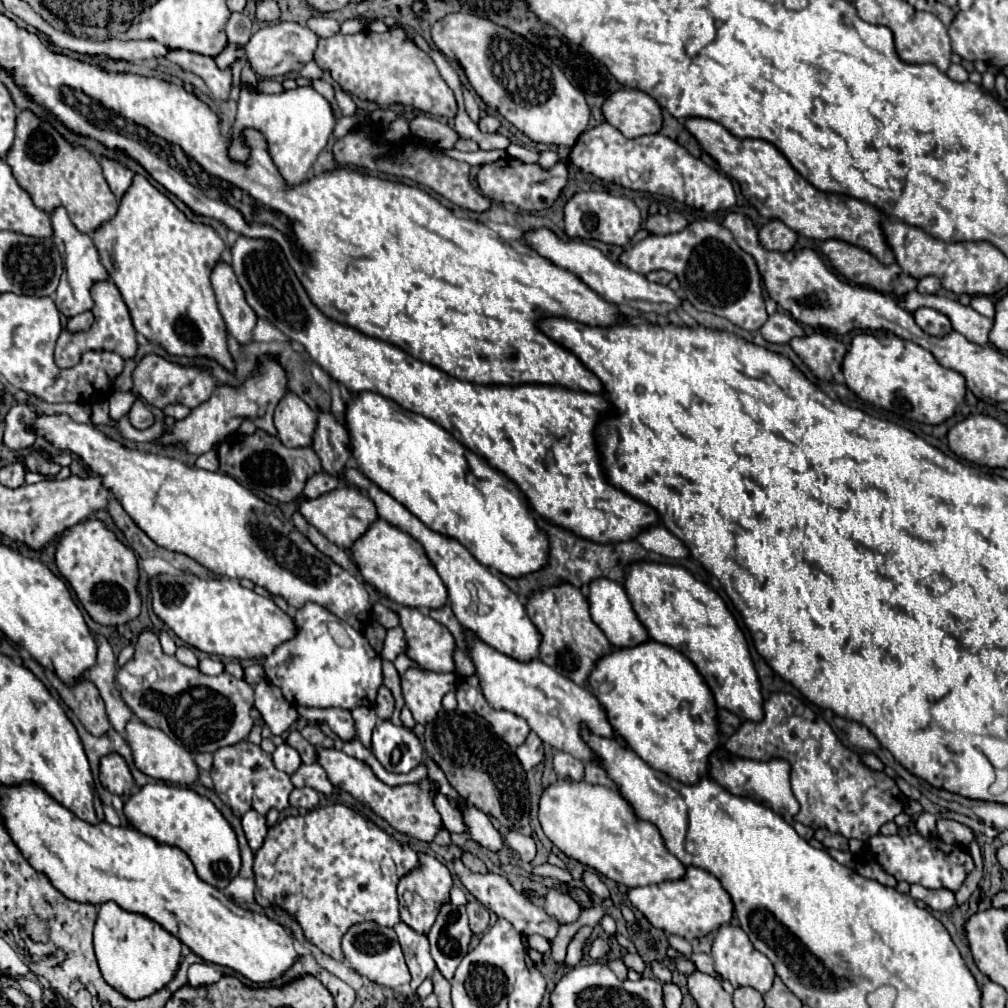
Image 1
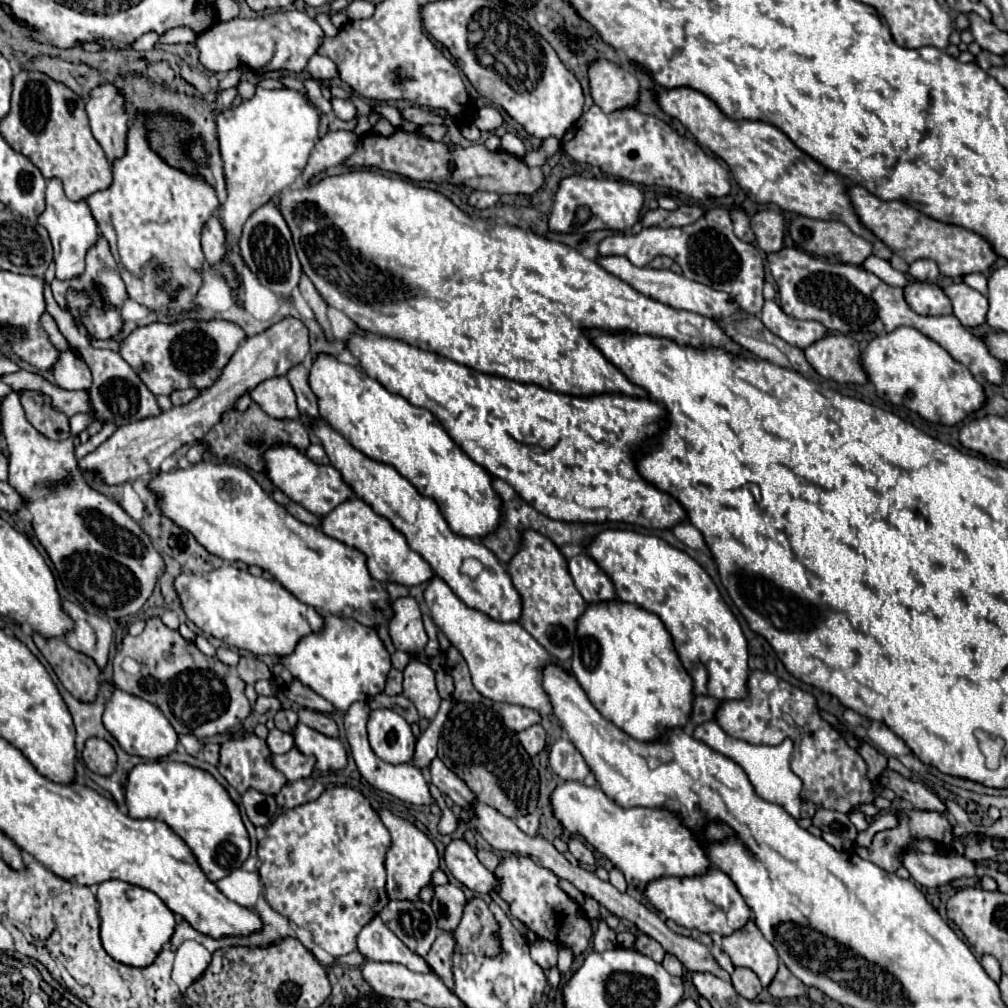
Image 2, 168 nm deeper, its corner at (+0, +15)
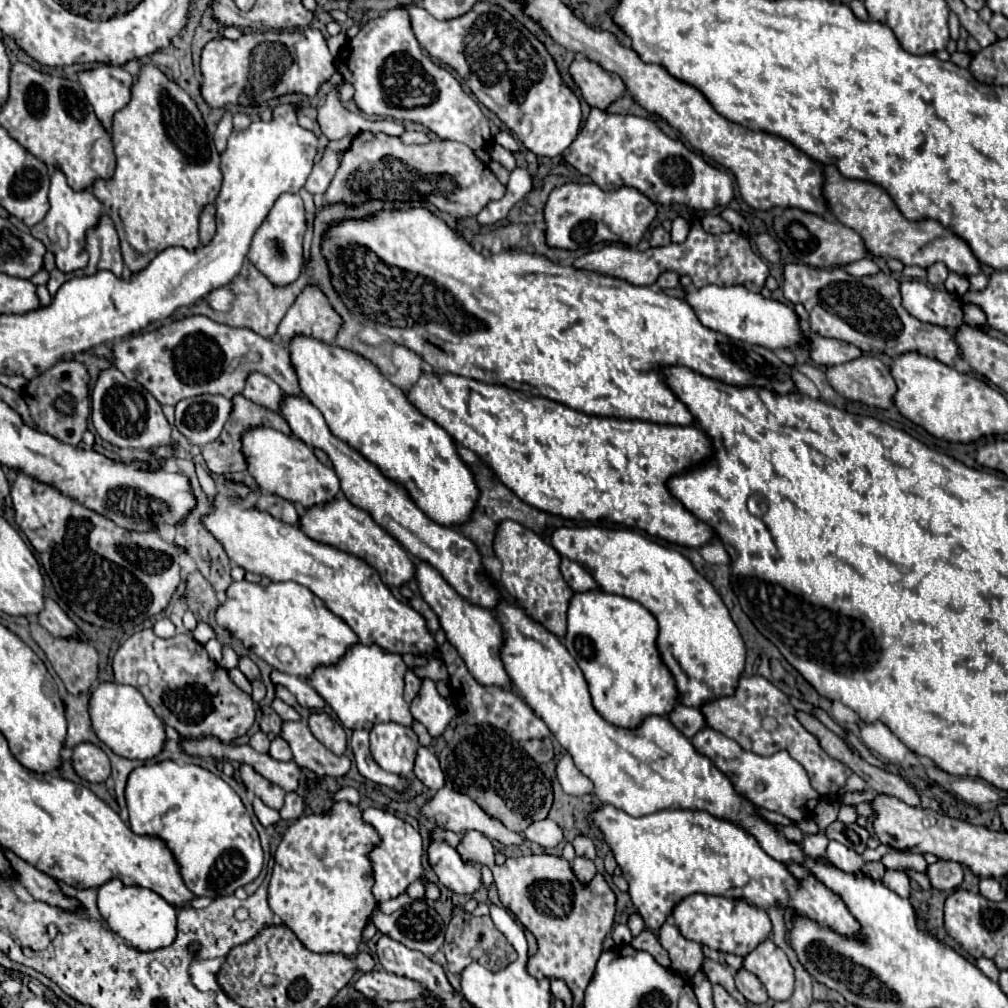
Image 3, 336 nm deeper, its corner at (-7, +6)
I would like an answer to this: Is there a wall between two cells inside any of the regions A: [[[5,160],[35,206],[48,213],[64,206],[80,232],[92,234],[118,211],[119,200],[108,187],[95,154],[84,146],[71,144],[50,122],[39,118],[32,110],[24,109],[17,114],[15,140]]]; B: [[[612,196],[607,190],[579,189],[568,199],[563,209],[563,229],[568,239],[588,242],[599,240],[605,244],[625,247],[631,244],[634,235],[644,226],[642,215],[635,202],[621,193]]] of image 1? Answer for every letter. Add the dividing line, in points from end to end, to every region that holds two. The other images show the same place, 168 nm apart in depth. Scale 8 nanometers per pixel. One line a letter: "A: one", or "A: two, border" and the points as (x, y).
A: one
B: one

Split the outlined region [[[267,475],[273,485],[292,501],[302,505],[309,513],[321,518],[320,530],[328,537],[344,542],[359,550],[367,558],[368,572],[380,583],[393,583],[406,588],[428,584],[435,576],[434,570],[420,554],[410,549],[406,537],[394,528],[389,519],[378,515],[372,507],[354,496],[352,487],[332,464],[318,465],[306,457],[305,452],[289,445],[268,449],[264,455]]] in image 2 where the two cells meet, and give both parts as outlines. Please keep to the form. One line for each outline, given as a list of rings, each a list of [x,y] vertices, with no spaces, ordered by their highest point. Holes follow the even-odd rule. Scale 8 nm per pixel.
[[[289,445],[268,449],[264,455],[267,475],[273,485],[280,489],[292,501],[302,505],[309,513],[320,518],[326,517],[338,505],[348,501],[354,495],[352,487],[343,480],[342,474],[332,464],[318,465],[306,457],[305,452],[298,451]]]
[[[354,495],[338,505],[326,517],[321,518],[319,528],[324,534],[328,534],[328,537],[336,538],[337,541],[344,542],[344,545],[352,546],[365,555],[368,572],[380,583],[389,582],[409,588],[423,583],[428,584],[435,576],[430,564],[416,551],[410,549],[406,537],[394,528],[389,519],[375,513],[366,501],[357,499]]]

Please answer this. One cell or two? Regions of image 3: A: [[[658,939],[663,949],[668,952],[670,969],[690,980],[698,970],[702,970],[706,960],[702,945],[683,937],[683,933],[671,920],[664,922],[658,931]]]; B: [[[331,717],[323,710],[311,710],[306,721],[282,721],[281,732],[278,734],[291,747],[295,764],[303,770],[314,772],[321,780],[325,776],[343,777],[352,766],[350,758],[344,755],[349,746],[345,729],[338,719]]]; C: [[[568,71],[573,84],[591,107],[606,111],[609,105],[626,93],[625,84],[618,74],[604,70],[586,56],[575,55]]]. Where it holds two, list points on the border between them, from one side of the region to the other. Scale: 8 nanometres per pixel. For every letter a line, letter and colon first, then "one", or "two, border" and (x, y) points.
A: one
B: two, border (306, 720), (310, 731), (326, 747), (336, 755), (343, 755)
C: one

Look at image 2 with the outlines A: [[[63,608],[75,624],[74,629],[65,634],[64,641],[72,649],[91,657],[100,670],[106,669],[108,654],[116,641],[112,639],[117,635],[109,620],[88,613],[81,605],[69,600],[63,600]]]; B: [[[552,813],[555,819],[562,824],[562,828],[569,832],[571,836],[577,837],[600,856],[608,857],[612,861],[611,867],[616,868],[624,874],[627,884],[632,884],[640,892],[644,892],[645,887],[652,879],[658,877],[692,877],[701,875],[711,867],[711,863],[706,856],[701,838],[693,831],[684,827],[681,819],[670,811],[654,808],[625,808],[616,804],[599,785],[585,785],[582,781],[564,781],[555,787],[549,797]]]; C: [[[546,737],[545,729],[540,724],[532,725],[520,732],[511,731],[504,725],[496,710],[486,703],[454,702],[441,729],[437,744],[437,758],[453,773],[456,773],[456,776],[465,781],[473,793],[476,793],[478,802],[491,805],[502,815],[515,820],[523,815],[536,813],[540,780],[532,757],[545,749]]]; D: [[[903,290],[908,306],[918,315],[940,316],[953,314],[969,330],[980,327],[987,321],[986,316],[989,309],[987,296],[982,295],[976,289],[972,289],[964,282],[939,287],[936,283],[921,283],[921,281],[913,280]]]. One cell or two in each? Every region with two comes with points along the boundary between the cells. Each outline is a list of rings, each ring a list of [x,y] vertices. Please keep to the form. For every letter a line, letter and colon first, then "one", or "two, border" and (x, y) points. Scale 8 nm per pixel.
A: one
B: one
C: two, border (517, 732), (516, 736), (519, 743), (532, 756)
D: two, border (941, 287), (941, 291), (950, 301), (953, 313)

